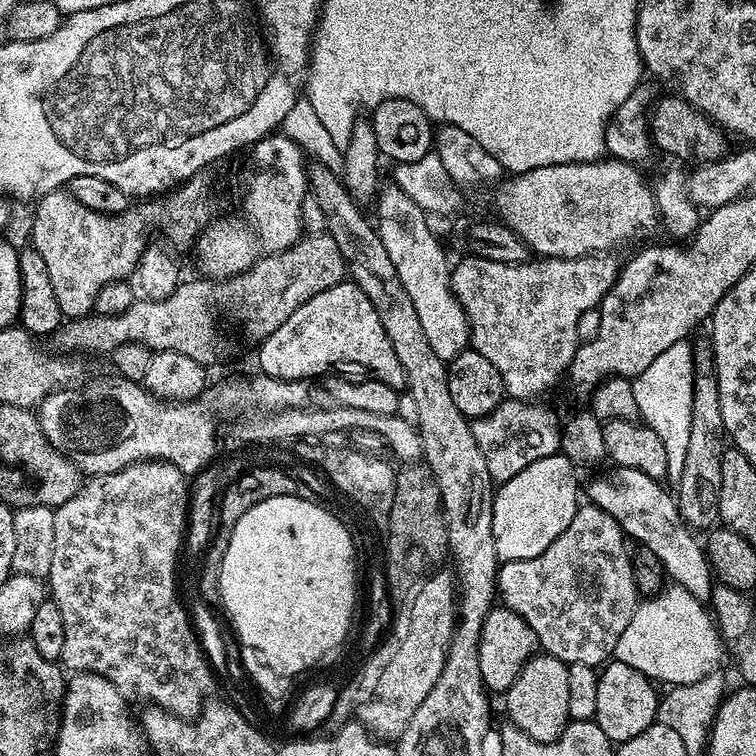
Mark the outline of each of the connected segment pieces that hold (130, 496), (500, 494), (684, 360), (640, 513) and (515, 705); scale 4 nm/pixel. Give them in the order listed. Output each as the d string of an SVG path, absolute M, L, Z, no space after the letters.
M142 460L139 464L131 464L117 472L111 472L105 476L94 476L85 479L81 483L78 494L70 498L70 502L63 504L54 511L54 554L52 565L46 577L46 588L50 593L50 599L58 606L62 614L62 623L66 630L66 638L62 645L62 654L59 663L69 673L89 672L106 678L129 701L148 700L149 705L164 708L172 712L182 720L195 721L196 717L209 703L212 692L213 669L201 648L196 629L190 619L187 607L180 605L176 597L176 555L182 552L185 543L186 521L189 519L190 484L184 473L179 472L173 464L167 460Z
M563 454L547 456L538 462L530 462L526 470L503 481L492 497L492 533L494 550L498 558L521 560L538 558L558 534L570 526L578 507L576 500L576 472L571 460Z
M687 339L679 340L666 354L658 354L641 376L632 380L632 393L638 402L639 419L662 438L666 449L667 479L676 482L685 465L686 449L689 448L691 407L694 399L692 347Z
M613 465L600 473L590 484L587 496L604 512L619 522L627 537L641 548L654 550L664 567L667 579L673 585L699 598L708 598L714 592L714 573L708 563L707 551L695 540L693 529L679 513L677 497L667 492L661 481L642 474L642 470Z
M537 654L526 662L518 678L509 686L508 716L513 725L538 743L553 743L570 723L570 678L568 665L547 654Z

